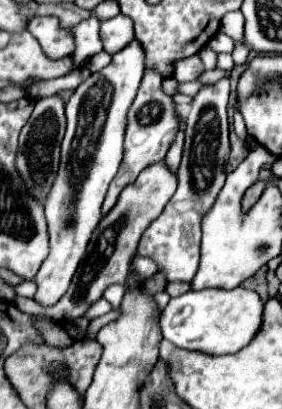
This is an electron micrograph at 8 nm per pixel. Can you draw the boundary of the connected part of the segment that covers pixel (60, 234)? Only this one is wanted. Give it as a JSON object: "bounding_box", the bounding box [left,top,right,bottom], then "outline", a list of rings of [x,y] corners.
{"bounding_box":[35,39,145,305],"outline":[[[133,39],[125,49],[117,51],[113,55],[111,63],[105,69],[93,73],[87,81],[83,81],[75,89],[73,97],[67,101],[67,131],[65,131],[63,143],[61,143],[61,163],[59,163],[59,171],[53,181],[53,187],[45,201],[45,217],[47,217],[47,225],[49,225],[51,251],[35,277],[35,281],[39,285],[39,289],[35,293],[35,301],[41,305],[57,303],[63,297],[63,293],[69,289],[69,283],[79,267],[79,261],[85,255],[91,233],[97,227],[99,219],[103,217],[101,205],[103,205],[107,187],[113,181],[113,177],[117,175],[119,163],[123,159],[123,135],[125,135],[127,107],[131,107],[131,103],[137,95],[143,71],[145,71],[145,49],[137,39]]]}

